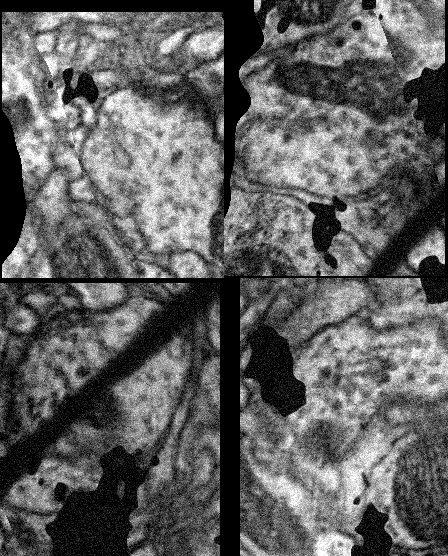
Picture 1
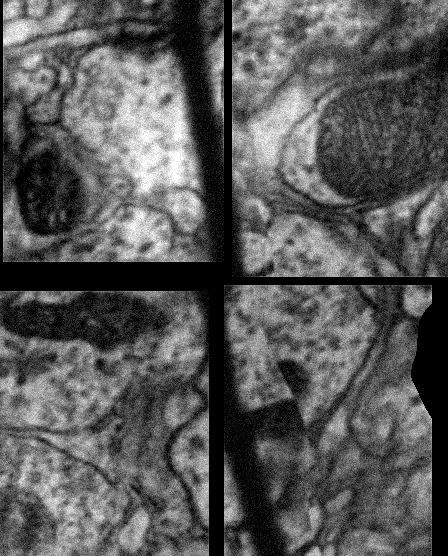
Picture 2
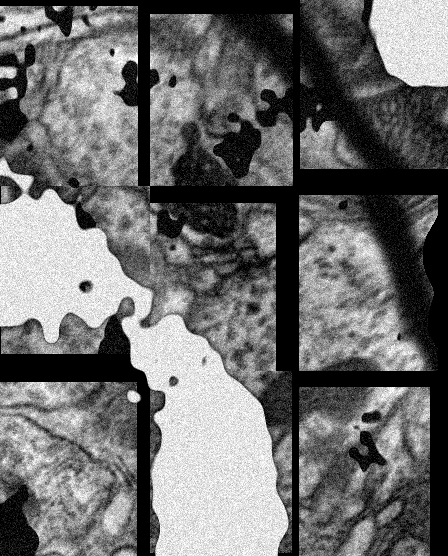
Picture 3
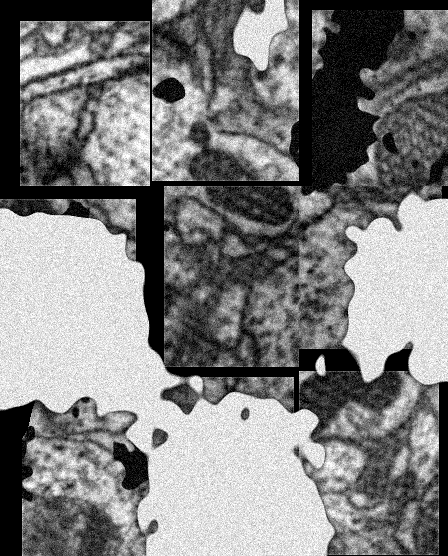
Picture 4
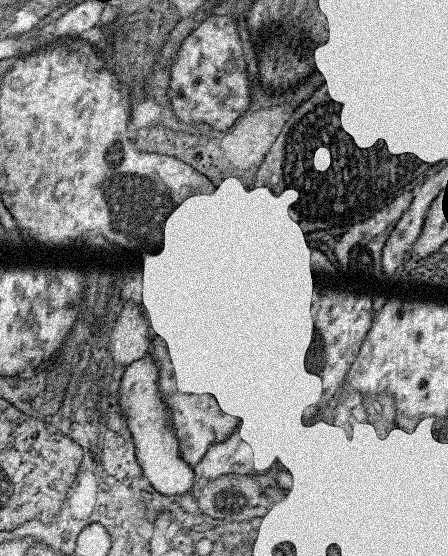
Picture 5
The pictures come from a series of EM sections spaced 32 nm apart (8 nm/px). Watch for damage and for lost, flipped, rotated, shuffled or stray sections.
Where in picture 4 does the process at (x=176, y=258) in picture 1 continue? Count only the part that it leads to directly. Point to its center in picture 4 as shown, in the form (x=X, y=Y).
(x=196, y=223)

